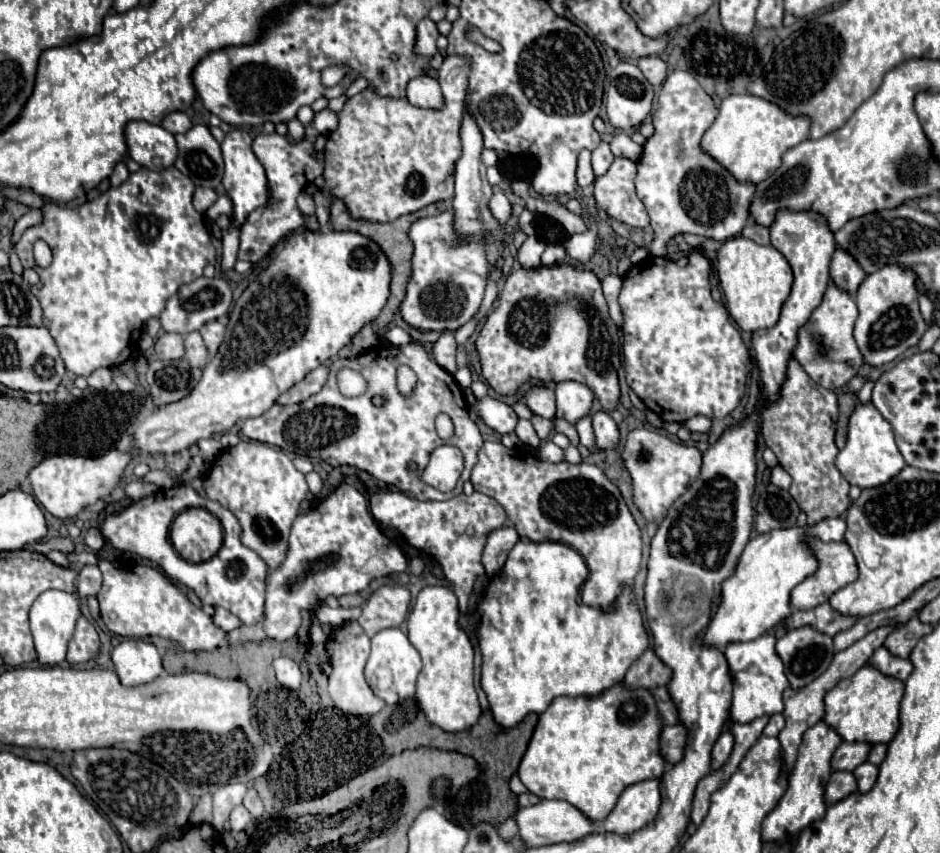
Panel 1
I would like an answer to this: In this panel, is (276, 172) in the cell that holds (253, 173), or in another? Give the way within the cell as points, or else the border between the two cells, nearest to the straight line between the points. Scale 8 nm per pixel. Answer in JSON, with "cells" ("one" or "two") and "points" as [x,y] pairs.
{"cells":"two","points":[[240,228],[255,209],[266,205],[269,198],[267,178],[263,164],[257,159],[252,150],[253,135]]}

